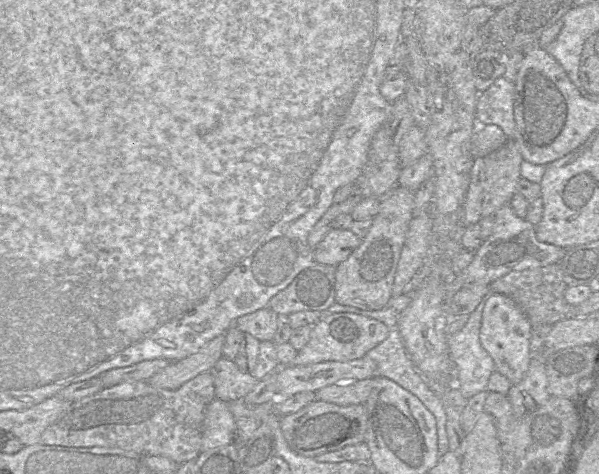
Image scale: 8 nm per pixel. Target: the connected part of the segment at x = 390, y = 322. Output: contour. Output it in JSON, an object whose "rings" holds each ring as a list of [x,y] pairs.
{"rings":[[[334,302],[328,309],[321,311],[321,319],[333,313],[349,312],[360,316],[376,319],[384,323],[389,329],[388,337],[378,344],[376,347],[368,351],[365,356],[371,358],[376,363],[375,377],[386,377],[398,385],[417,396],[427,409],[434,415],[436,419],[437,436],[438,436],[438,457],[449,451],[448,437],[446,432],[446,413],[441,402],[440,396],[436,394],[428,385],[425,377],[417,370],[416,366],[410,359],[399,330],[397,329],[398,311],[392,306],[385,306],[380,310],[362,310],[353,306],[342,305]]]}

